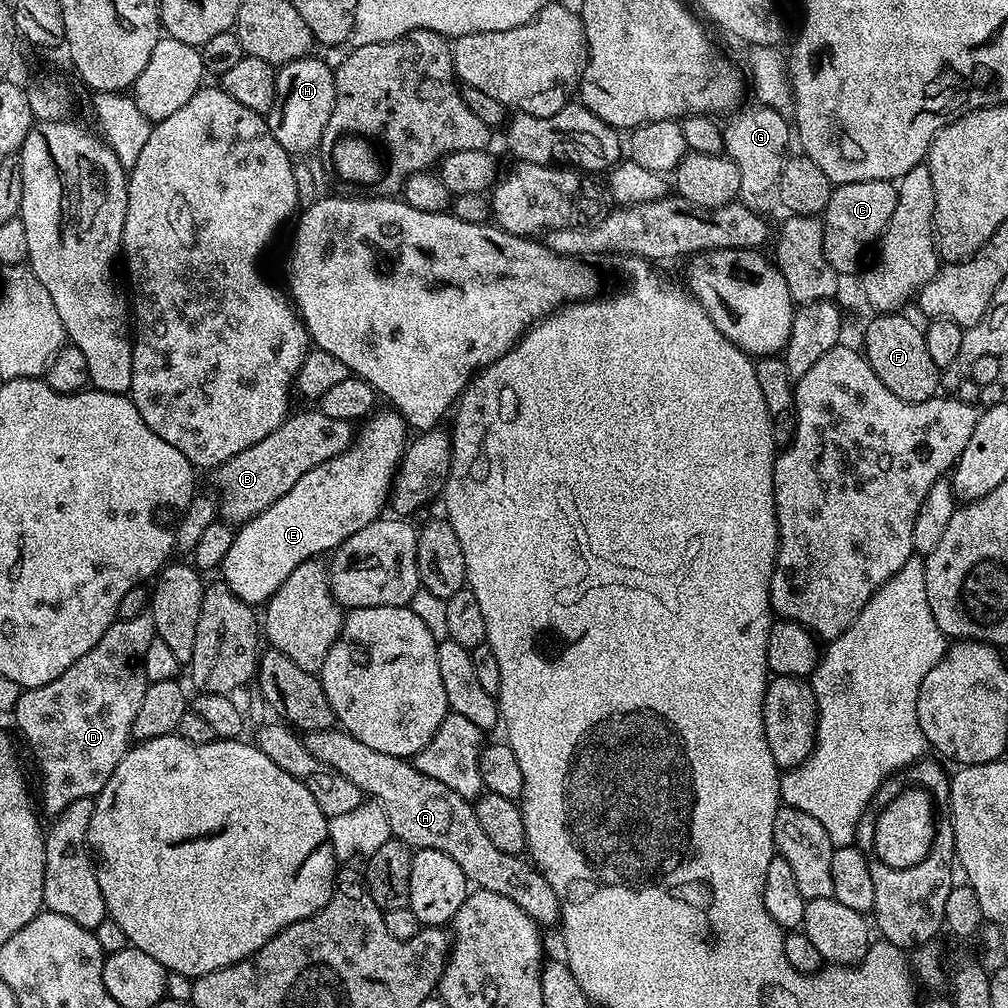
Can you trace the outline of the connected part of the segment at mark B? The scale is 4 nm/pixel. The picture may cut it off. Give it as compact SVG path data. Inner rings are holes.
M319 410L293 411L278 426L278 430L266 434L262 442L246 446L242 454L234 454L234 458L215 469L219 515L232 526L252 520L270 506L274 506L274 502L278 502L278 498L282 498L282 494L286 494L286 490L290 490L290 486L294 486L294 482L298 482L302 474L343 454L352 445L353 435L353 421L326 418L326 414Z

